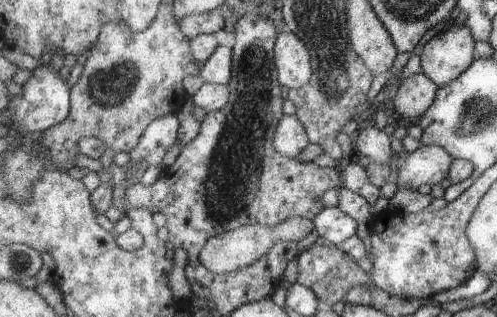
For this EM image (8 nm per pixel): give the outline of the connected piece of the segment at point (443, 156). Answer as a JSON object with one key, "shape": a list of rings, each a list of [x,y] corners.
{"shape":[[[423,145],[419,150],[407,156],[405,162],[398,165],[396,183],[401,187],[416,189],[421,184],[441,184],[450,178],[449,171],[454,158],[437,145]]]}

